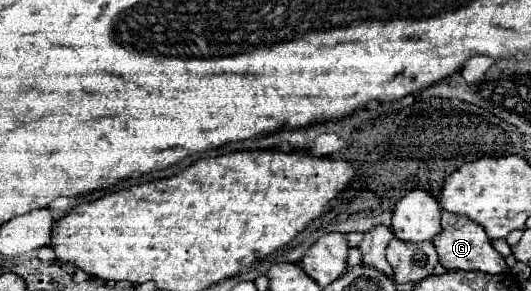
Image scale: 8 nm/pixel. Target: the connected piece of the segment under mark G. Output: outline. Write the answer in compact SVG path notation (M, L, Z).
M443 211L443 233L437 235L437 239L433 239L433 245L439 253L439 263L445 269L469 269L469 271L483 271L483 273L507 273L509 267L505 263L505 259L493 249L491 239L487 237L485 229L477 223L473 223L471 219L465 219L461 215L453 215Z

